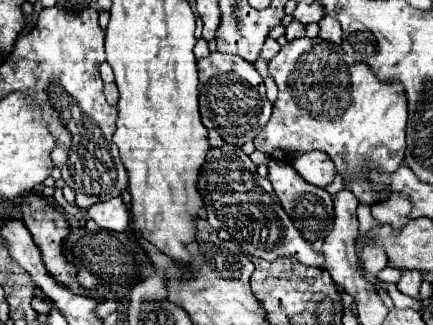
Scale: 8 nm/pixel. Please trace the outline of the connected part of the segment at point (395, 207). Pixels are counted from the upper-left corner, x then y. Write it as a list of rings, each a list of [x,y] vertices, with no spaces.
[[[395,195],[395,197],[391,197],[387,203],[383,203],[383,205],[373,205],[371,211],[373,211],[373,217],[375,217],[377,221],[387,223],[387,225],[391,225],[393,229],[401,229],[401,225],[405,225],[407,219],[411,219],[411,217],[409,217],[411,201]]]

